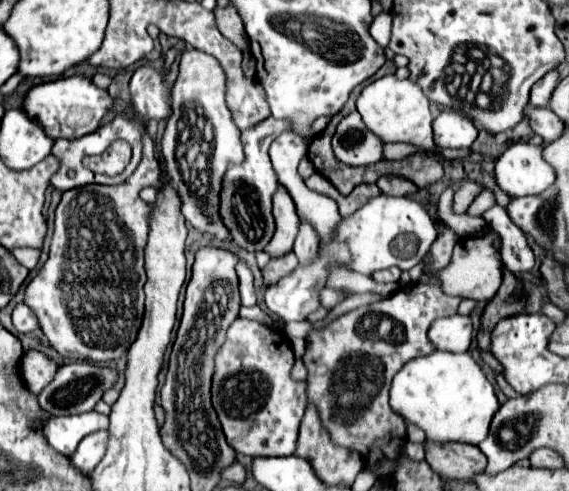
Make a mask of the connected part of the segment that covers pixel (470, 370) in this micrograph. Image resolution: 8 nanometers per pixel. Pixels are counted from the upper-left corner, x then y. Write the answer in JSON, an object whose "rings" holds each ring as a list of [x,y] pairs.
{"rings":[[[437,350],[429,356],[419,356],[411,362],[407,362],[393,378],[391,382],[391,408],[401,414],[405,420],[413,422],[421,430],[425,430],[427,440],[433,442],[467,442],[467,444],[479,444],[487,438],[489,422],[493,414],[499,410],[499,400],[495,396],[493,384],[487,380],[481,366],[471,358],[469,352],[443,352]]]}

